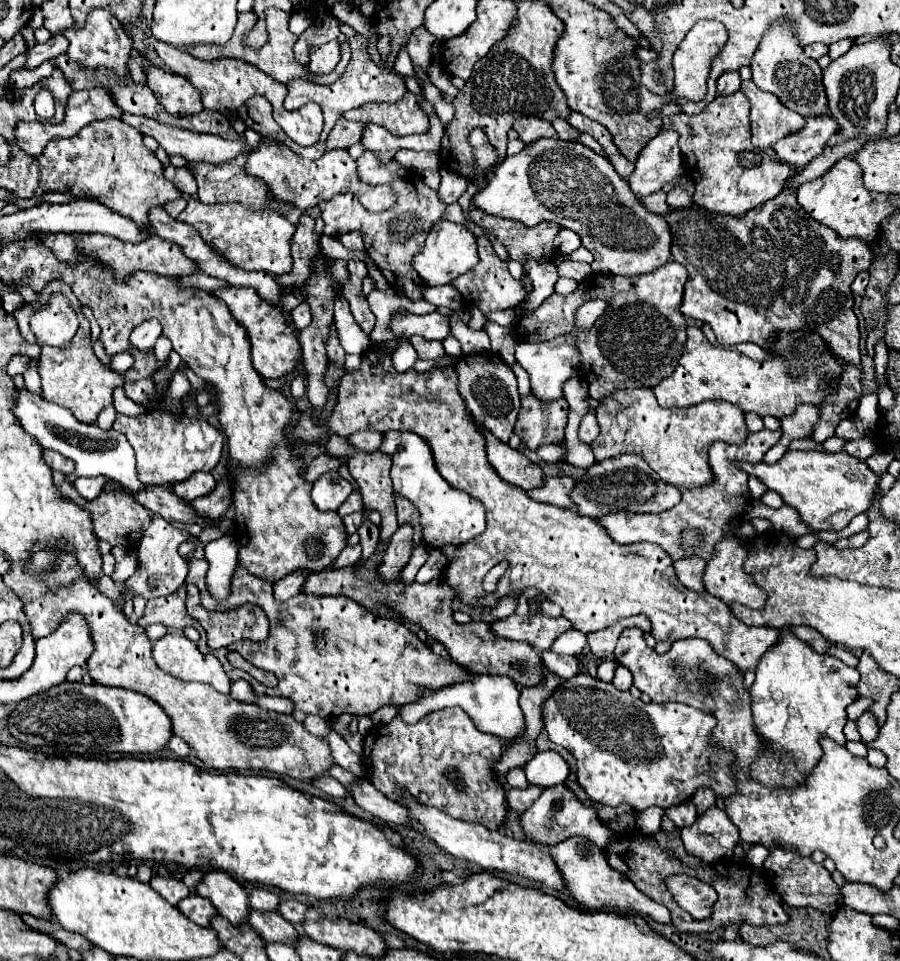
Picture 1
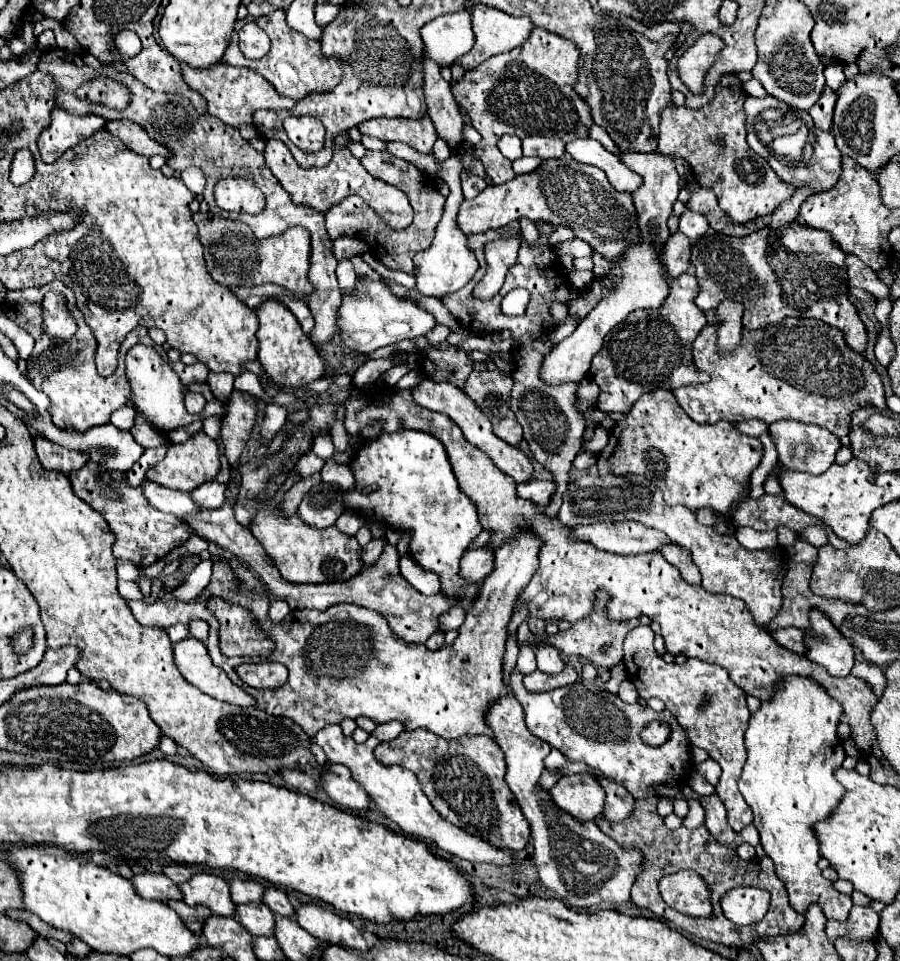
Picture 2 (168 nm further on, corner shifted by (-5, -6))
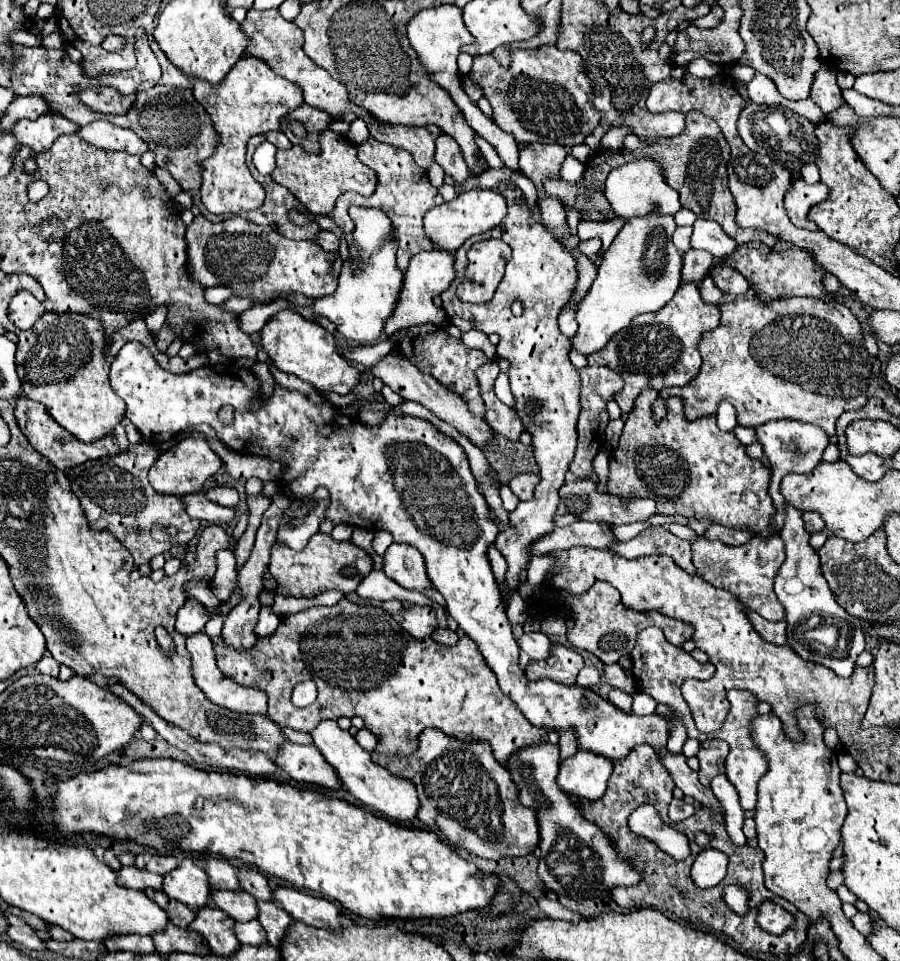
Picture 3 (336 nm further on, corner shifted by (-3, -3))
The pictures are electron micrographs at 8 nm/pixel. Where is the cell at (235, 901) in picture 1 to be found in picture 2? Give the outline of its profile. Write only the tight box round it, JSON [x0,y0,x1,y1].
[178,873,234,915]

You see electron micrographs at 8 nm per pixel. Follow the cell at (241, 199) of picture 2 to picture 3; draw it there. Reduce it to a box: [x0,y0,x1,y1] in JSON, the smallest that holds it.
[194,56,304,214]

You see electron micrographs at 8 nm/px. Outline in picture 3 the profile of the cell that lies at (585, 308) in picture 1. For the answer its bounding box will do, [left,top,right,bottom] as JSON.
[570,212,682,356]

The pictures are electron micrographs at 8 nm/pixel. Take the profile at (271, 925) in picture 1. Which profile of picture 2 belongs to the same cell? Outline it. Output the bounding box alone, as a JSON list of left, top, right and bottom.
[236,903,274,935]

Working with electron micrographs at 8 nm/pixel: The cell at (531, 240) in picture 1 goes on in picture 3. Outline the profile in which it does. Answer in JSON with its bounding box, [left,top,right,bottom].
[456,240,508,304]

